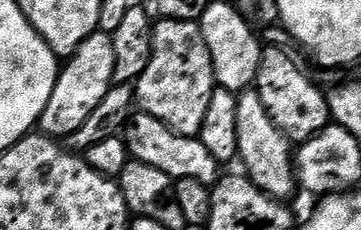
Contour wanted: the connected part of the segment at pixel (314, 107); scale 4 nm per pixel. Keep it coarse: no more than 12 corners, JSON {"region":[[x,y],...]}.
{"region":[[283,47],[261,52],[255,89],[294,144],[330,126],[329,101]]}

